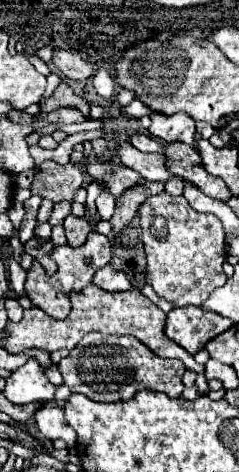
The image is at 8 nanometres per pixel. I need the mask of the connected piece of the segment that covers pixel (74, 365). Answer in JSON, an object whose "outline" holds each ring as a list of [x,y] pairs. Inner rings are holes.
{"outline":[[[87,333],[87,337],[83,337],[57,367],[71,393],[83,393],[93,401],[127,401],[141,389],[159,391],[175,399],[181,397],[183,391],[183,363],[179,359],[157,357],[149,347],[131,335],[113,337],[103,333]]]}

